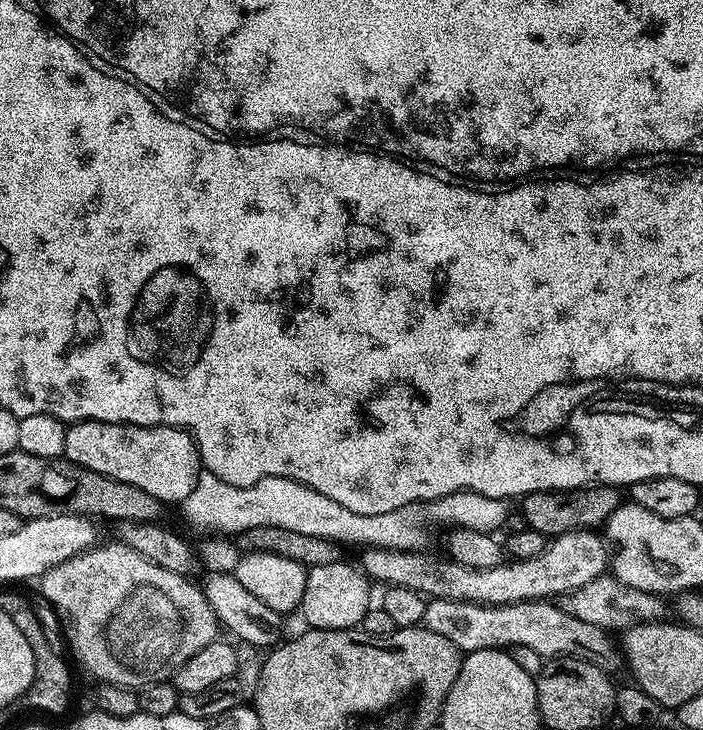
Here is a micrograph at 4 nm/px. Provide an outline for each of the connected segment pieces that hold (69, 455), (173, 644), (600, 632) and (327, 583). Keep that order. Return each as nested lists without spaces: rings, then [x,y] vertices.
[[[78,420],[64,429],[66,446],[63,459],[74,462],[86,470],[130,482],[154,494],[165,505],[179,505],[198,482],[202,465],[200,451],[191,434],[183,428],[170,426],[138,426],[137,424],[111,424],[101,420]]]
[[[119,542],[102,544],[54,566],[38,580],[41,594],[60,615],[69,650],[90,675],[106,684],[139,690],[150,682],[171,681],[186,658],[194,658],[202,646],[210,646],[210,642],[217,639],[218,621],[204,597],[203,587],[199,583],[191,584],[187,575],[154,566],[154,562],[142,558],[142,554],[130,546]]]
[[[429,599],[425,606],[423,627],[442,634],[460,649],[461,653],[477,652],[487,648],[507,650],[514,646],[527,646],[545,658],[576,656],[605,670],[618,660],[618,652],[608,641],[609,633],[598,626],[582,622],[566,614],[556,602],[520,600],[516,604],[471,604],[465,600]]]
[[[343,559],[330,562],[330,566],[314,566],[307,569],[306,590],[298,609],[304,615],[308,628],[342,630],[363,625],[364,616],[373,607],[372,588],[369,577],[359,567],[347,564]]]

